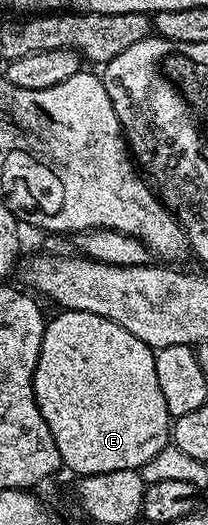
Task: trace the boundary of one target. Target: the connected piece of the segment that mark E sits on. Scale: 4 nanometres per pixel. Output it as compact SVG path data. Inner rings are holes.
M65 309L44 326L44 338L38 355L32 386L38 411L58 443L63 468L73 469L76 475L143 470L146 462L170 441L170 418L162 387L158 387L156 354L142 339L130 335L118 323L102 315Z

